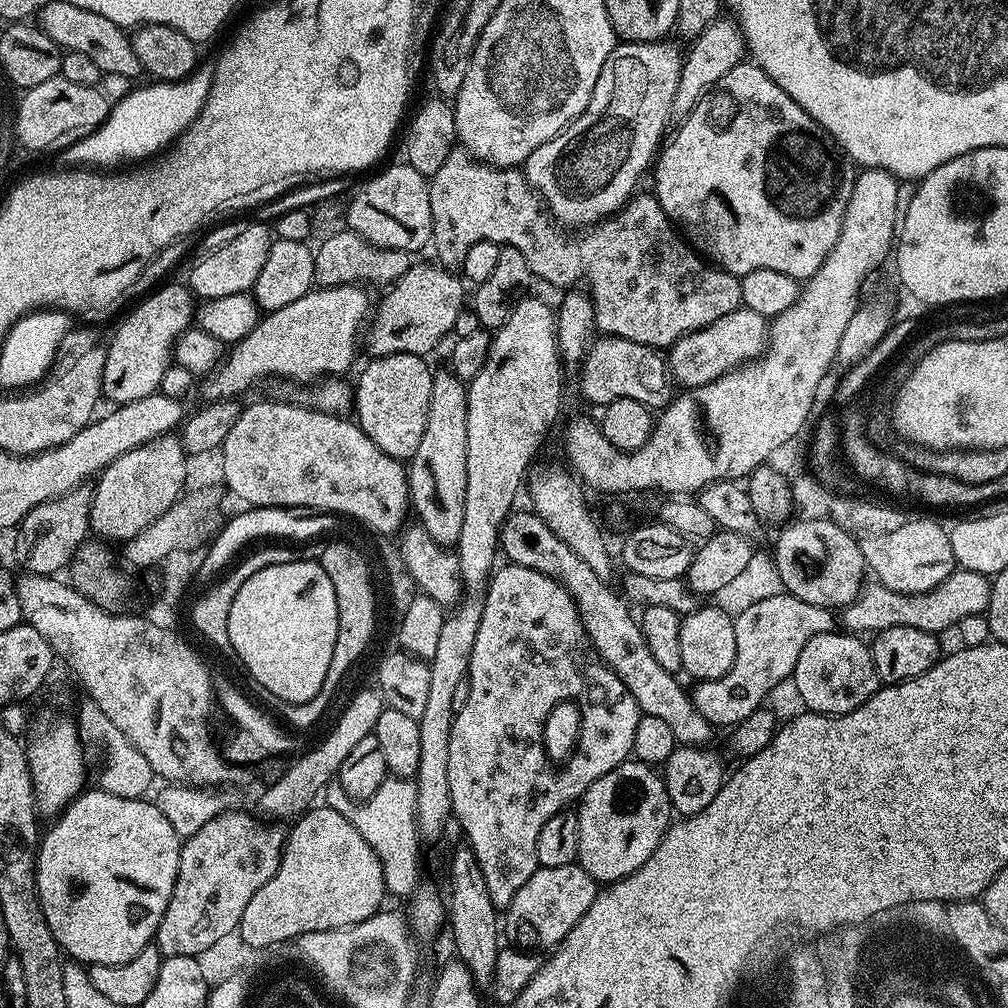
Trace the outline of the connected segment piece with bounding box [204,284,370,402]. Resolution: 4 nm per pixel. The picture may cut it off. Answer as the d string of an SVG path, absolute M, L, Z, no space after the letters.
M339 284L333 288L313 287L312 291L302 294L298 302L282 306L282 310L261 315L259 322L237 344L227 349L222 360L208 372L204 381L204 392L209 401L240 398L243 392L251 390L255 384L263 382L267 376L281 376L284 380L293 380L296 384L308 384L323 381L325 378L340 378L356 360L356 339L361 339L362 329L370 316L368 296L360 284Z

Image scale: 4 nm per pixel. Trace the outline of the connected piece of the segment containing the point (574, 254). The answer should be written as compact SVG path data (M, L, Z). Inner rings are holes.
M457 146L452 149L450 158L446 158L446 162L442 162L441 168L430 177L428 181L428 189L430 190L430 214L432 215L432 238L430 248L436 251L435 259L439 263L453 269L459 269L466 258L466 250L470 250L470 246L479 240L489 240L501 246L516 248L521 252L522 258L526 258L526 266L530 266L533 277L545 280L548 284L553 284L559 290L568 290L583 278L588 283L586 287L587 295L592 298L592 306L594 308L594 318L596 319L596 327L604 336L617 336L623 340L630 342L638 342L645 344L657 350L671 349L672 345L677 344L683 336L689 336L692 332L702 330L706 326L710 326L718 318L722 318L726 314L733 312L735 308L741 307L740 302L740 277L732 275L731 272L724 271L719 266L713 266L707 259L702 258L701 253L697 252L687 239L682 238L681 233L677 231L671 220L662 210L660 204L656 203L655 195L640 196L636 194L631 197L613 215L611 218L605 218L591 226L585 227L581 236L567 236L565 229L550 215L549 209L540 198L539 192L533 188L532 183L525 178L523 171L519 167L497 168L496 165L477 160L472 153L463 147Z

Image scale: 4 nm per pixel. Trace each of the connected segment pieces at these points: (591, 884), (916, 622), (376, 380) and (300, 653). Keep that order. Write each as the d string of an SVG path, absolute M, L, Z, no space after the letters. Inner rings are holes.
M573 862L566 866L537 867L534 874L514 894L502 916L502 932L508 936L513 945L521 950L540 950L536 948L555 949L570 930L590 910L598 891L598 882L595 878L581 868L579 863Z
M957 567L935 589L924 593L898 593L879 582L865 583L859 594L844 605L842 615L848 627L845 629L852 634L875 634L890 626L914 626L918 630L940 634L943 628L967 616L987 613L991 593L992 580L989 577L981 572Z
M414 354L378 356L367 362L354 381L355 419L378 450L398 461L407 461L418 450L418 442L422 442L426 430L433 369L428 369L425 357Z
M297 558L285 564L266 566L262 570L258 570L258 574L254 574L251 578L246 578L246 582L242 582L242 590L238 590L238 594L234 594L234 602L230 606L230 630L228 633L238 658L245 664L246 670L256 680L257 685L270 690L270 694L276 700L284 700L285 703L305 704L310 702L310 698L319 694L322 690L322 682L326 682L326 670L330 670L330 658L334 658L334 642L338 638L337 618L338 598L334 594L334 582L330 582L326 570L322 570L322 566L315 559Z

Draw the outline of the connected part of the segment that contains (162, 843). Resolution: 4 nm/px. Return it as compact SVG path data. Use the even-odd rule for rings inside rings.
M85 790L71 804L67 805L53 819L57 820L49 826L48 833L45 836L43 833L39 837L36 849L36 898L40 902L42 914L50 926L52 937L54 937L61 949L65 953L69 952L72 955L69 957L73 961L79 962L84 966L130 962L130 958L137 956L148 944L155 941L156 931L166 914L168 903L174 890L174 882L180 865L180 845L182 843L182 837L174 830L174 826L170 826L170 822L166 822L166 814L162 814L159 803L153 802L151 799L122 798L103 790L95 791Z

